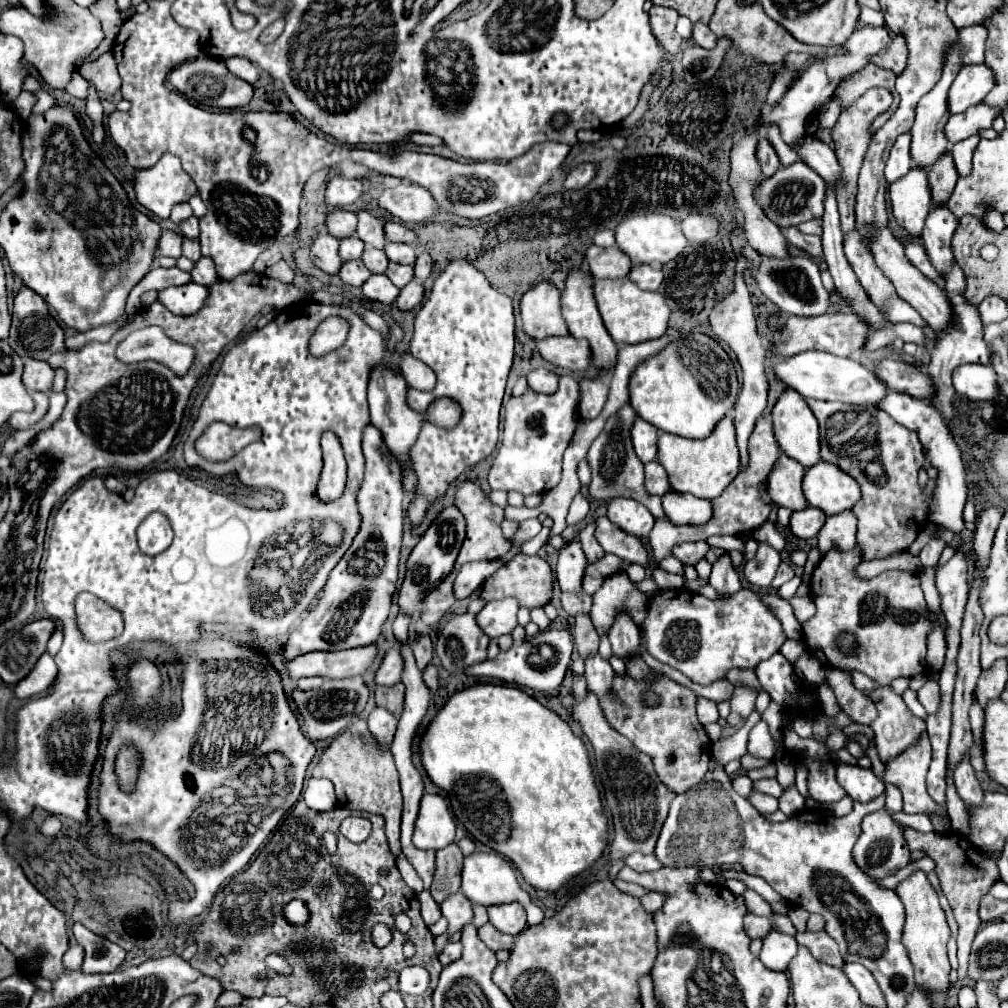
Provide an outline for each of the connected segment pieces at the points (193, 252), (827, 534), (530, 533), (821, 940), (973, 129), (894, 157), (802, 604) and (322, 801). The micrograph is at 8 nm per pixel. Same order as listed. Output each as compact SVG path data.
M183 237L182 255L191 259L193 262L197 262L201 257L199 239L189 239L187 237Z
M842 511L828 517L822 531L818 533L820 555L834 547L842 551L852 551L856 547L856 517L852 511Z
M538 519L522 521L522 523L518 525L518 531L514 533L514 537L512 537L511 542L524 544L524 541L528 541L530 537L534 537L540 529L542 529L542 525L540 525L540 521Z
M798 931L796 933L796 941L800 945L806 945L814 957L818 957L820 961L828 963L828 965L836 965L836 967L842 967L842 955L838 951L838 945L834 939L830 939L824 931L818 931L818 933L812 933L812 931Z
M972 105L964 113L956 113L950 117L946 125L946 137L950 143L958 143L970 135L976 135L980 129L990 129L994 119L1002 115L1002 107L998 105Z
M904 133L902 137L896 139L892 151L890 151L890 159L886 163L886 181L894 183L896 179L904 177L910 171L912 165L912 157L910 157L910 133Z
M806 595L806 597L794 596L789 602L794 607L794 613L796 613L796 617L798 617L800 623L806 623L806 621L810 621L814 617L816 605L814 605L814 601L812 601L810 595Z
M310 779L302 797L314 811L330 811L336 807L334 785L328 779Z

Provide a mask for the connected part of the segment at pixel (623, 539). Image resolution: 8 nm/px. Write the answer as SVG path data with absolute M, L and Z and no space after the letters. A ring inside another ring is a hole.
M600 517L596 521L596 537L606 553L614 553L622 561L640 563L642 567L650 567L650 555L640 537L624 533L618 525L614 525L608 517Z

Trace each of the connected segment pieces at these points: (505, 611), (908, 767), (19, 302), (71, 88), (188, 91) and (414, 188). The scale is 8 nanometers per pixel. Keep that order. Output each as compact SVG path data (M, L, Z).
M500 599L500 601L490 601L478 615L478 625L480 629L490 637L500 637L504 633L512 633L512 629L518 625L516 613L520 605L516 599Z
M922 733L922 737L914 745L910 745L900 755L886 761L886 765L884 765L884 781L890 783L890 785L896 785L902 791L902 795L904 795L904 813L924 813L924 815L938 815L938 817L948 819L946 807L938 805L926 791L928 765L930 765L930 741L928 741L928 735Z
M22 287L20 293L14 297L14 307L12 307L12 327L10 327L10 337L8 337L10 347L20 355L20 357L30 357L30 359L42 359L46 361L50 355L66 351L64 347L64 331L58 327L54 317L48 311L48 305L44 303L42 297L34 295L32 289Z
M76 71L70 85L66 85L66 91L72 95L72 97L78 97L78 99L86 99L88 97L88 81Z
M200 53L194 61L186 61L172 69L172 85L184 93L188 99L194 99L198 105L206 107L218 107L218 109L236 109L250 103L254 95L254 87L236 75L232 75L226 69L226 63L218 57L210 57L206 53Z
M402 183L394 189L386 189L380 195L378 205L394 217L400 217L404 223L420 223L438 213L438 203L430 197L430 191L414 183Z

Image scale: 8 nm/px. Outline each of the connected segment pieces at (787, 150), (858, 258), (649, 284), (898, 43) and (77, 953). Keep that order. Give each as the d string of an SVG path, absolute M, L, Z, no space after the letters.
M768 129L766 131L768 135L768 139L770 139L770 143L774 145L774 149L776 149L776 153L778 153L778 157L780 157L780 161L784 163L784 165L790 165L792 161L798 161L800 157L792 151L792 147L790 145L786 145L780 137L778 137L778 129Z
M856 229L844 235L844 253L856 277L862 281L862 287L868 291L870 299L878 305L886 321L892 321L892 323L908 321L918 327L928 325L914 307L906 305L906 301L902 301L894 293L894 285L890 285L890 281L886 281L878 265L874 265L874 257L870 257L866 243L862 241L862 235Z
M634 265L628 277L640 289L646 289L646 291L656 291L660 287L660 283L664 281L664 273L656 265Z
M894 37L892 47L874 55L872 63L884 69L892 69L896 75L900 75L902 69L906 67L906 41L902 41L902 37Z
M72 945L64 955L64 965L70 969L76 969L82 965L82 959L84 959L84 949L80 945Z

